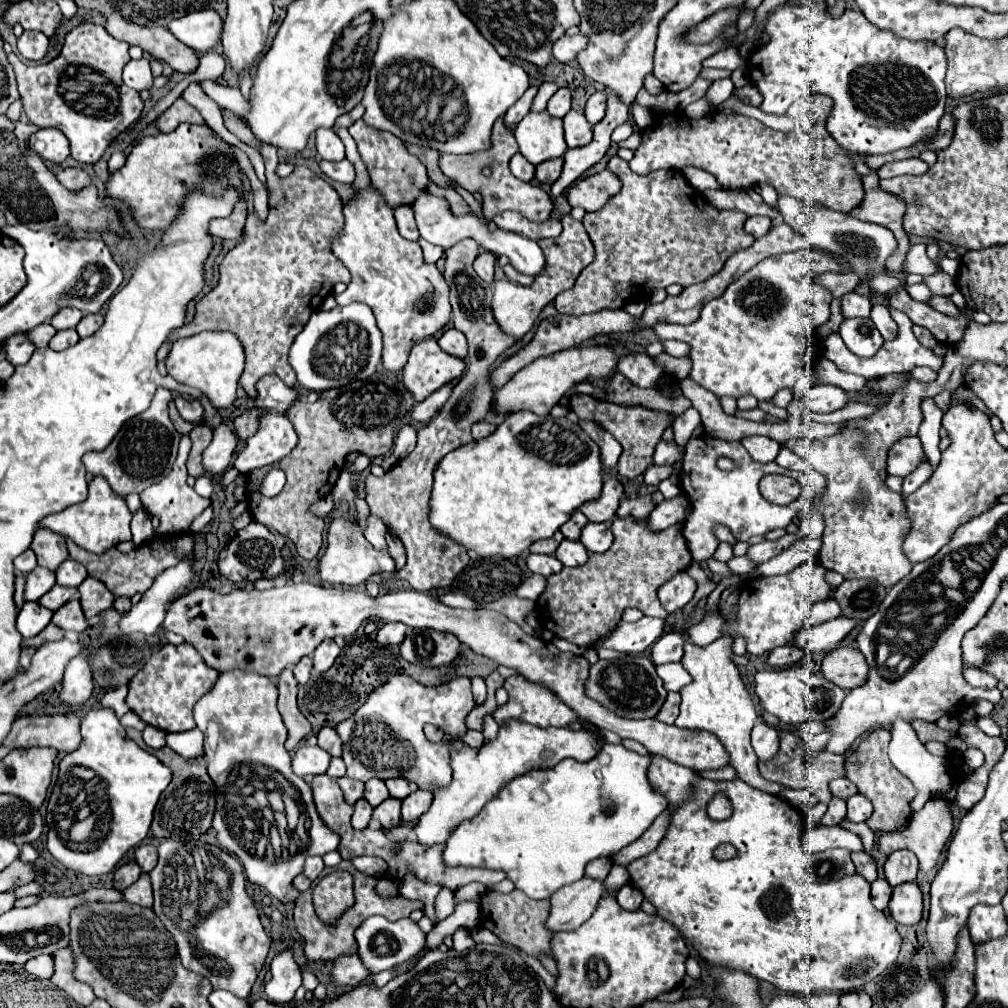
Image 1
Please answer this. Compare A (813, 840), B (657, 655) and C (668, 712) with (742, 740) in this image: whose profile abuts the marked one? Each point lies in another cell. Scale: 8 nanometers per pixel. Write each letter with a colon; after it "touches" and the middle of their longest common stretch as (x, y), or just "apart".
A: apart
B: touches (683, 646)
C: touches (679, 707)

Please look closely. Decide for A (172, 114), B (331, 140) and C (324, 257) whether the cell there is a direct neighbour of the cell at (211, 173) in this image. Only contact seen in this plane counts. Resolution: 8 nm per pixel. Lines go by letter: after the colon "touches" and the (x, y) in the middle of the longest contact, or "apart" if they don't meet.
A: touches (180, 123)
B: apart
C: touches (243, 226)

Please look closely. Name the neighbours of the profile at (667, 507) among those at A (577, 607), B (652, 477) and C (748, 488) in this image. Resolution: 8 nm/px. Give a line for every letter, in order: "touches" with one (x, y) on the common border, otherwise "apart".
A: touches (656, 531)
B: apart
C: touches (685, 497)

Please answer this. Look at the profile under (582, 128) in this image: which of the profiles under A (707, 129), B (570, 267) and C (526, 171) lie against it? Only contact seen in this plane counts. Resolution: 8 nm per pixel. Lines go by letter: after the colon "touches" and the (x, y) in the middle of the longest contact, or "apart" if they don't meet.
A: apart
B: apart
C: apart

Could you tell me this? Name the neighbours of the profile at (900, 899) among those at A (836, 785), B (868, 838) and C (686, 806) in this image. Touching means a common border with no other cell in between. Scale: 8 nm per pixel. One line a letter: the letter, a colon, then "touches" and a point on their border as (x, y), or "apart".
A: apart
B: apart
C: touches (891, 917)

